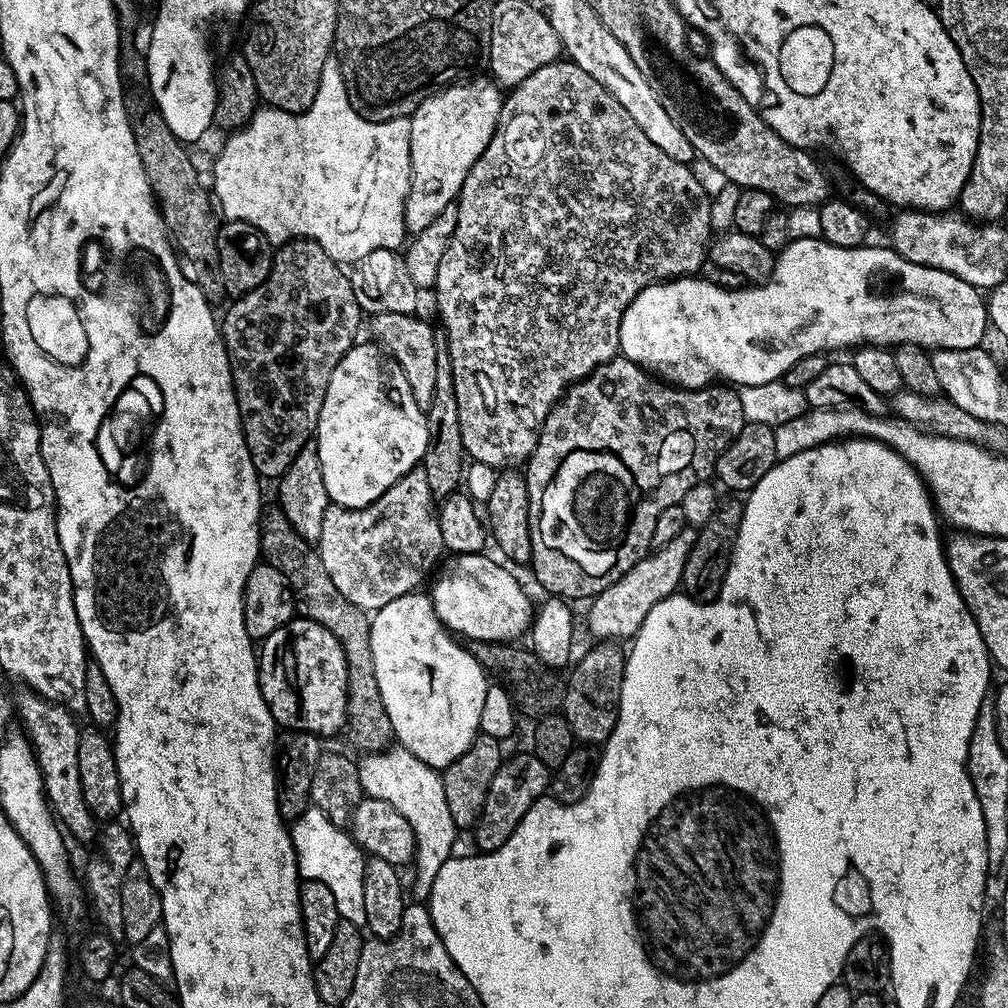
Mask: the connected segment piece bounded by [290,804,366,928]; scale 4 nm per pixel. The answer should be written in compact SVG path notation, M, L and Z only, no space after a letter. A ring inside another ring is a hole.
M312 804L293 823L290 843L295 847L296 865L301 879L325 883L333 891L334 902L337 903L341 919L356 927L365 927L366 905L363 903L363 883L366 856L351 835L343 827L330 822L326 814Z

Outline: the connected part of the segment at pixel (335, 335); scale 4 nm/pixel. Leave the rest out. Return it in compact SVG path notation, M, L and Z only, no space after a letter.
M289 240L288 243L281 244L275 249L272 258L272 269L266 278L266 282L262 282L262 286L258 286L254 290L245 292L243 296L235 297L231 301L233 304L229 306L224 320L222 316L222 335L224 345L228 351L228 361L232 371L232 385L236 391L236 401L242 418L244 437L246 438L247 448L250 450L256 473L263 479L280 479L289 468L290 462L297 456L298 451L305 445L305 442L315 437L322 402L326 398L326 386L330 386L330 374L334 374L334 366L338 366L340 359L351 350L353 344L357 343L356 331L360 328L362 313L358 302L354 298L351 279L345 273L343 276L340 272L343 272L341 265L332 260L330 254L326 254L326 250L322 250L322 246L318 246L313 240Z

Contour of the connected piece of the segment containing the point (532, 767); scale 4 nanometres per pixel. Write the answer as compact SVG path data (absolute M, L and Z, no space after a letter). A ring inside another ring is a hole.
M525 750L517 756L512 756L503 761L494 774L494 782L490 782L490 790L486 790L486 806L482 806L480 821L477 822L474 835L476 844L481 853L498 850L518 830L518 822L526 818L526 810L534 806L541 796L545 795L550 788L550 770L531 751Z

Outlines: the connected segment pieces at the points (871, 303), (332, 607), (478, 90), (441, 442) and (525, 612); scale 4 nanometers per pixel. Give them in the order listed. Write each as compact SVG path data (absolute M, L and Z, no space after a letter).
M804 236L801 240L792 238L788 241L788 244L776 256L776 265L772 271L772 277L757 283L755 286L724 289L711 279L708 279L709 281L700 280L699 275L678 276L675 280L665 280L659 284L646 286L636 295L634 302L630 302L630 306L625 310L620 323L620 352L623 359L633 360L641 368L671 382L673 385L695 390L709 387L715 381L712 379L716 375L720 375L724 379L721 381L731 382L736 386L757 383L756 372L763 370L764 360L768 360L772 356L772 348L804 348L800 350L848 348L847 350L852 350L857 346L899 346L901 344L916 344L925 350L981 347L982 340L980 339L983 338L984 331L989 331L990 328L988 306L981 289L975 288L970 282L966 282L946 270L927 268L924 264L910 262L905 256L899 256L896 249L891 246L885 246L885 248L868 248L869 246L843 248L842 246L834 246L829 240L813 236Z
M279 503L263 509L260 518L260 555L263 563L282 570L286 582L292 587L294 608L303 619L318 622L338 638L346 658L348 675L348 718L346 733L360 754L383 752L393 743L394 737L386 706L382 706L382 694L378 690L378 678L374 674L374 654L370 650L372 621L369 613L363 612L354 602L346 602L338 586L326 574L319 551L290 526Z
M487 79L457 82L428 96L410 117L410 190L404 200L404 227L419 234L459 197L466 174L486 150L504 109L504 96Z
M444 327L435 329L434 342L437 344L437 386L433 401L427 410L428 445L424 451L422 467L430 482L433 497L443 498L461 487L466 471L466 453L462 442L462 430L458 422L458 398L454 390L454 374L448 353L448 335Z
M455 553L441 563L430 595L432 609L448 631L475 643L507 643L527 633L534 619L534 603L515 576L500 564L485 553Z

